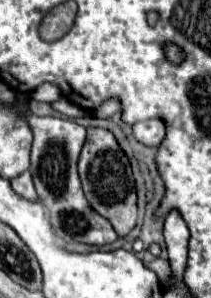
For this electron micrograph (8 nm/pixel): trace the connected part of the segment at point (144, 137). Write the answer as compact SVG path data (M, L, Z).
M150 119L146 123L136 123L132 131L136 141L146 147L158 147L164 139L164 125L162 121L156 121L156 119Z

